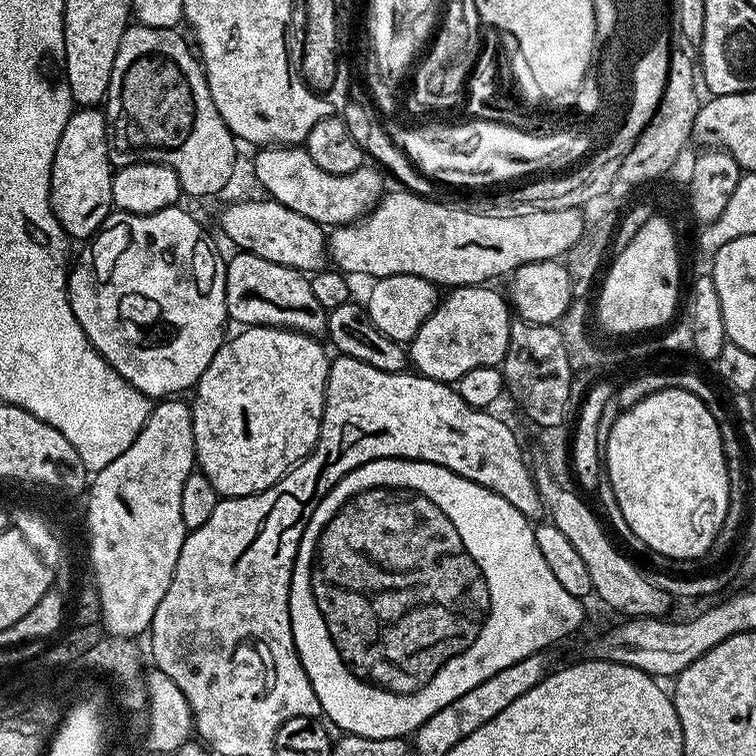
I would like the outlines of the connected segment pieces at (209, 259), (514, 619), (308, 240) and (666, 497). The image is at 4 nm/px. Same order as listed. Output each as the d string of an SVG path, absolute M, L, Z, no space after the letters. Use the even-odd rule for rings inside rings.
M180 206L163 208L154 214L130 214L119 210L109 212L100 231L81 247L85 248L81 250L77 260L75 257L74 267L68 274L68 301L74 310L74 318L78 318L82 330L88 335L88 340L109 366L116 369L118 374L122 374L122 378L126 378L126 382L133 384L143 396L149 398L172 398L177 394L184 394L187 388L189 391L195 386L200 381L200 376L206 370L206 366L210 366L220 345L224 343L226 339L224 324L229 323L226 306L225 261L223 259L220 261L216 257L216 252L212 249L203 226L190 213L183 212L182 209L183 207Z
M371 460L354 470L350 470L350 474L343 476L324 495L322 502L318 502L314 514L310 514L310 522L300 539L300 545L296 551L296 561L292 567L292 585L290 586L290 594L288 595L288 609L290 610L290 626L292 627L294 646L296 647L298 658L302 662L302 666L310 678L310 686L314 686L314 694L318 694L321 713L331 723L338 725L341 733L350 736L361 736L362 738L411 737L428 718L434 718L434 714L438 714L438 710L442 710L442 706L450 706L450 702L454 702L454 698L462 698L462 694L474 690L474 686L486 682L486 678L498 674L498 670L506 670L506 666L514 666L514 662L518 662L535 652L551 649L551 644L556 644L563 636L570 635L584 620L584 608L580 604L583 603L577 597L566 594L565 588L554 579L554 574L550 574L550 566L546 566L546 558L542 558L542 550L538 550L536 530L530 523L529 517L524 516L518 510L514 510L514 506L510 506L510 502L506 502L506 498L494 494L489 488L483 488L480 484L470 482L466 478L462 478L458 474L446 470L442 466L431 464L430 462L422 462L421 460Z
M263 199L240 200L221 210L220 228L237 244L235 247L258 258L266 258L266 262L278 262L305 274L318 272L325 267L330 256L325 229L276 200Z
M662 389L638 402L634 406L623 409L610 430L609 440L602 448L602 468L606 473L606 483L612 487L614 498L617 499L618 508L622 518L626 521L635 534L642 538L648 547L649 553L657 557L686 559L693 562L707 557L710 546L722 526L722 522L728 513L728 460L723 454L722 434L718 430L718 422L714 420L714 414L710 414L707 405L703 404L694 394L682 389Z

